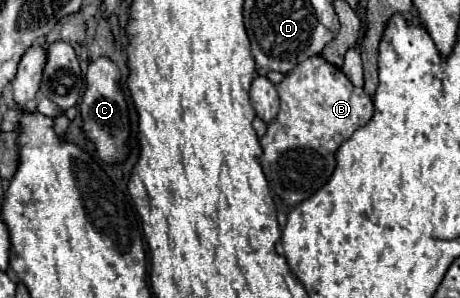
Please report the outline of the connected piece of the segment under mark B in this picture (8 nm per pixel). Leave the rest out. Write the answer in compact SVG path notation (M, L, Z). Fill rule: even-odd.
M311 56L309 60L301 62L295 70L283 76L283 80L275 86L279 92L279 114L273 124L269 124L267 134L259 140L263 154L259 158L263 172L273 188L273 192L289 206L299 204L301 200L309 198L317 192L333 174L335 170L335 150L353 136L357 128L363 128L373 116L373 102L365 94L363 88L351 84L351 80L343 74L341 68L329 64L323 56Z

